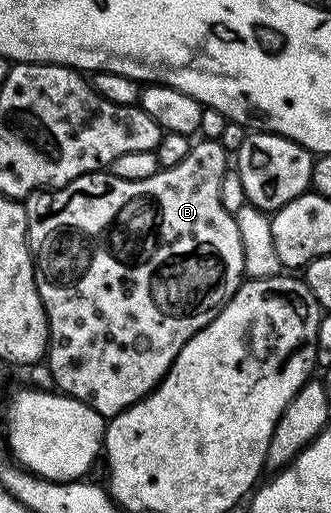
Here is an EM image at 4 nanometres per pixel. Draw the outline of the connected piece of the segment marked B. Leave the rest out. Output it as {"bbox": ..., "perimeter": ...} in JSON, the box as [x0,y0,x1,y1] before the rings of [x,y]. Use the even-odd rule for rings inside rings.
{"bbox":[24,140,245,420],"perimeter":[[[198,140],[198,142],[195,141],[193,145],[191,145],[188,156],[184,156],[184,160],[180,160],[180,164],[160,168],[155,174],[148,176],[148,180],[120,180],[120,176],[116,176],[109,172],[81,174],[80,176],[76,176],[76,180],[72,180],[68,184],[64,184],[57,188],[36,190],[24,199],[26,215],[28,216],[28,232],[26,233],[26,239],[30,241],[30,255],[34,258],[34,279],[36,280],[36,288],[40,292],[40,300],[46,309],[46,319],[48,320],[48,328],[50,329],[50,344],[46,348],[46,358],[48,359],[48,363],[50,362],[50,374],[54,377],[55,384],[53,383],[53,385],[57,387],[61,393],[68,394],[70,397],[80,400],[84,404],[88,404],[88,408],[100,412],[102,417],[107,420],[114,418],[120,412],[124,412],[132,404],[136,404],[140,399],[145,398],[146,395],[153,392],[153,390],[161,384],[162,377],[164,377],[172,368],[176,356],[180,356],[180,348],[184,348],[184,344],[188,344],[188,340],[192,340],[192,336],[196,336],[196,332],[200,332],[204,329],[204,327],[217,316],[218,311],[225,306],[227,300],[242,287],[245,275],[244,244],[241,243],[240,229],[237,228],[235,215],[225,210],[225,206],[221,200],[221,182],[224,180],[225,174],[228,171],[226,158],[228,158],[228,151],[223,148],[217,140]]]}

